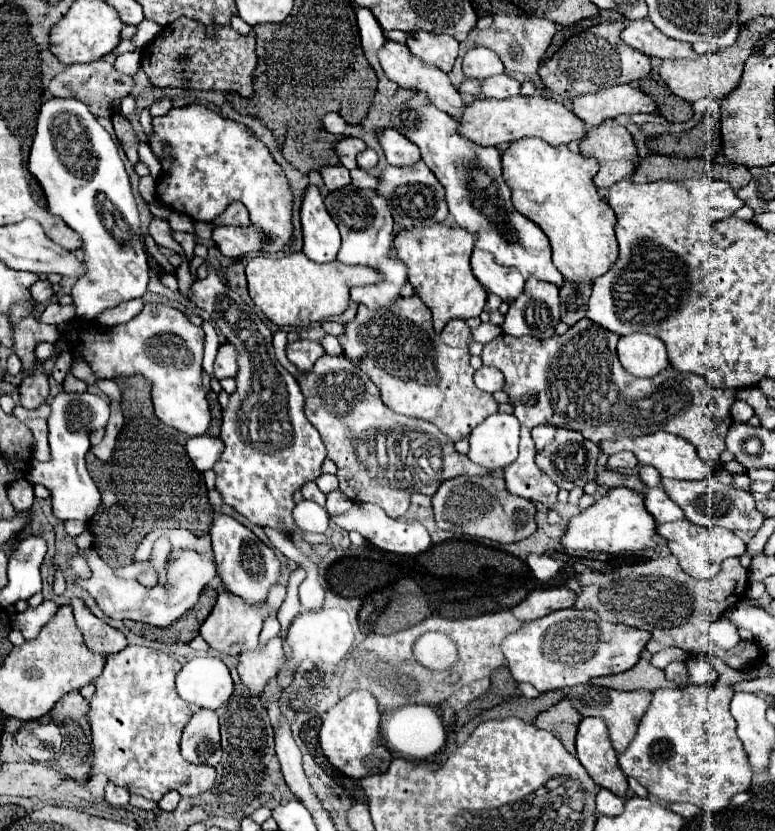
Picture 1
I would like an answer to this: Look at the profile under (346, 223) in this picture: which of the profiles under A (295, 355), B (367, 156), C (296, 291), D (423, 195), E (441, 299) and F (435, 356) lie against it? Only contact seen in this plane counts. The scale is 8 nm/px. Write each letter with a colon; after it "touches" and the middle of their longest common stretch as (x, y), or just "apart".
A: apart
B: apart
C: touches (365, 284)
D: touches (387, 207)
E: touches (397, 258)
F: touches (378, 307)

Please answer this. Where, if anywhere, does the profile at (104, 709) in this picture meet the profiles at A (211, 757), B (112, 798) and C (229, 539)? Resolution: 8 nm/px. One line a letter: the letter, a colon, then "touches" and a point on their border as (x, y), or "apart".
A: touches (180, 749)
B: touches (122, 786)
C: apart

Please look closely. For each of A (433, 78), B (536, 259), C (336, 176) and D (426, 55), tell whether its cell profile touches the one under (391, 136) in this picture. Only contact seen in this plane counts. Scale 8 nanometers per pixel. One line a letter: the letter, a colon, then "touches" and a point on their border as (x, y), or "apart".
A: apart
B: touches (408, 139)
C: apart
D: apart

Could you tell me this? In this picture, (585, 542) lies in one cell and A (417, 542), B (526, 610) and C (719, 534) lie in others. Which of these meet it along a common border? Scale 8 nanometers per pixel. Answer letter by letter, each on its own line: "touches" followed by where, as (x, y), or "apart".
A: apart
B: apart
C: touches (659, 534)

